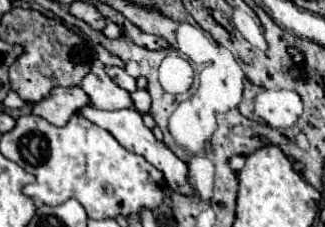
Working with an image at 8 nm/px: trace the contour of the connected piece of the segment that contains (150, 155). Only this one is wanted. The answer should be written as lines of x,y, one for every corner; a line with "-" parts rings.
83,106
83,108
79,110
79,114
81,114
83,118
87,118
89,122
97,124
99,128
109,130
109,132
117,138
117,142
119,142
123,148
127,148
129,152
135,152
135,154
143,156
149,164
153,164
155,168
159,168
159,170
165,174
167,184
169,184
175,192
193,194
193,188
191,188
191,184
189,184
189,180
187,180
187,164
181,162
163,142
157,142
157,140
155,140
153,132
143,124
143,118
141,118
141,114
139,114
137,110
133,110
133,108
125,108
125,110
97,110
97,108
93,108
93,106

